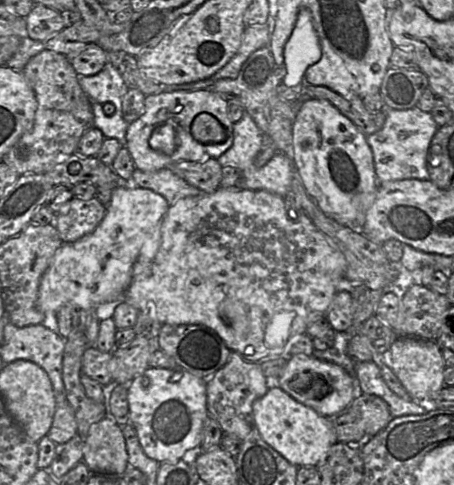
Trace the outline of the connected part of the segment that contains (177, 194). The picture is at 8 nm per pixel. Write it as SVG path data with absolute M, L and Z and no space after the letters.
M135 168L132 178L126 181L126 186L150 189L163 196L170 206L185 197L204 193L168 168L157 171L141 171Z

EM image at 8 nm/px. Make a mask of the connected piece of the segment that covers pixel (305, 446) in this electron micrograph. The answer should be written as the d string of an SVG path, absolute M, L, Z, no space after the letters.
M271 384L266 394L253 402L253 417L262 439L289 463L316 467L323 461L331 446L337 443L332 418L317 413L296 401L278 385Z

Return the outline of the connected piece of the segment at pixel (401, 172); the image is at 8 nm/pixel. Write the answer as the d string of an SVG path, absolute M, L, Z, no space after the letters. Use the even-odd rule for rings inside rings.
M413 107L407 110L387 109L383 127L367 136L370 146L376 177L379 183L388 181L419 179L428 180L427 154L431 140L438 125L428 112Z

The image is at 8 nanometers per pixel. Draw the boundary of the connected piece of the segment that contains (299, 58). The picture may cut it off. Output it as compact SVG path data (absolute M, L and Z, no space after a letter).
M303 8L299 11L293 32L284 47L284 66L287 74L285 84L295 86L303 83L307 68L317 63L322 57L320 41L314 29L311 12Z

